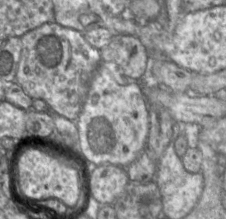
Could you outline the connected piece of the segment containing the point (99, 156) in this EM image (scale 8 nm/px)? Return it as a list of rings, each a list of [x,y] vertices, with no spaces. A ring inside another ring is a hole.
[[[101,62],[76,121],[78,156],[91,168],[103,164],[126,168],[145,150],[149,130],[148,103],[140,83],[124,75],[114,62]]]

